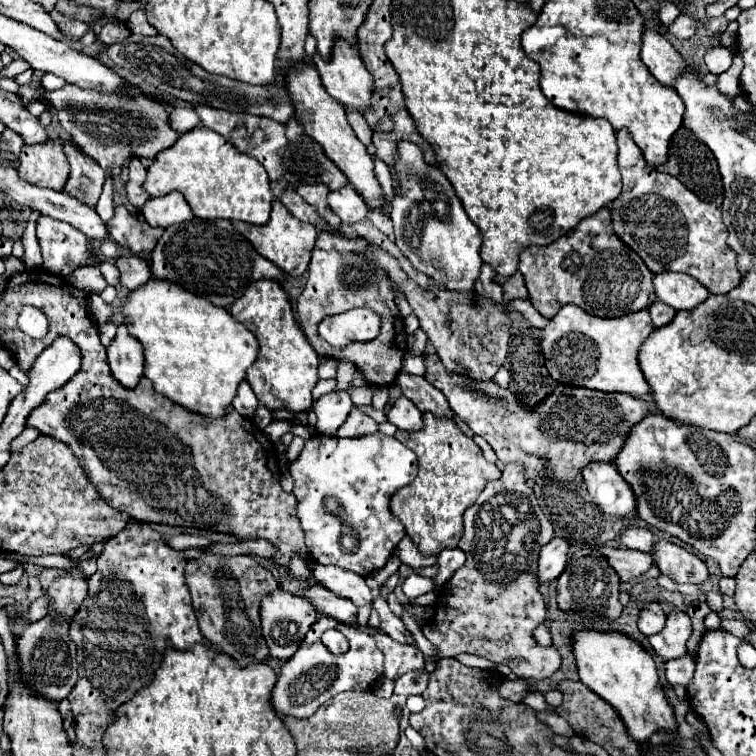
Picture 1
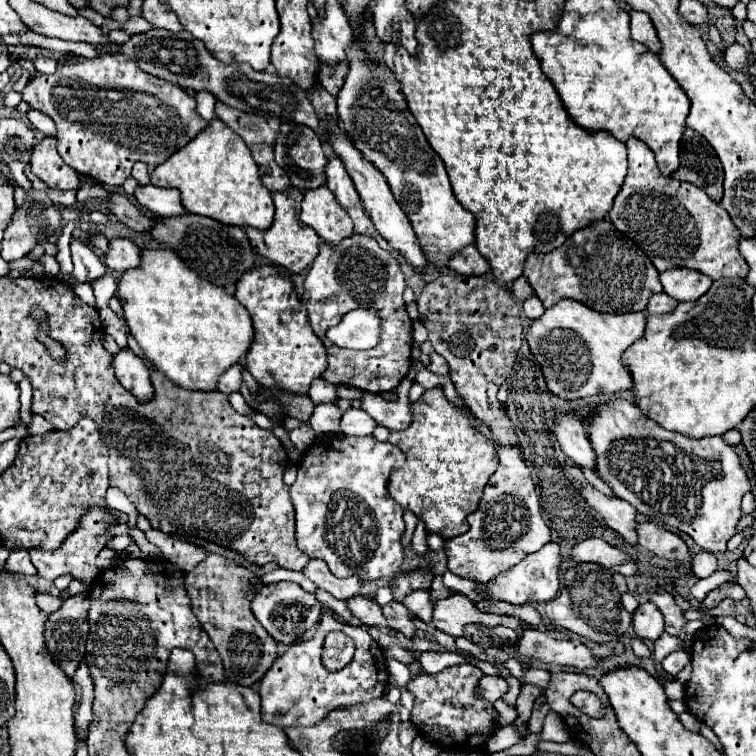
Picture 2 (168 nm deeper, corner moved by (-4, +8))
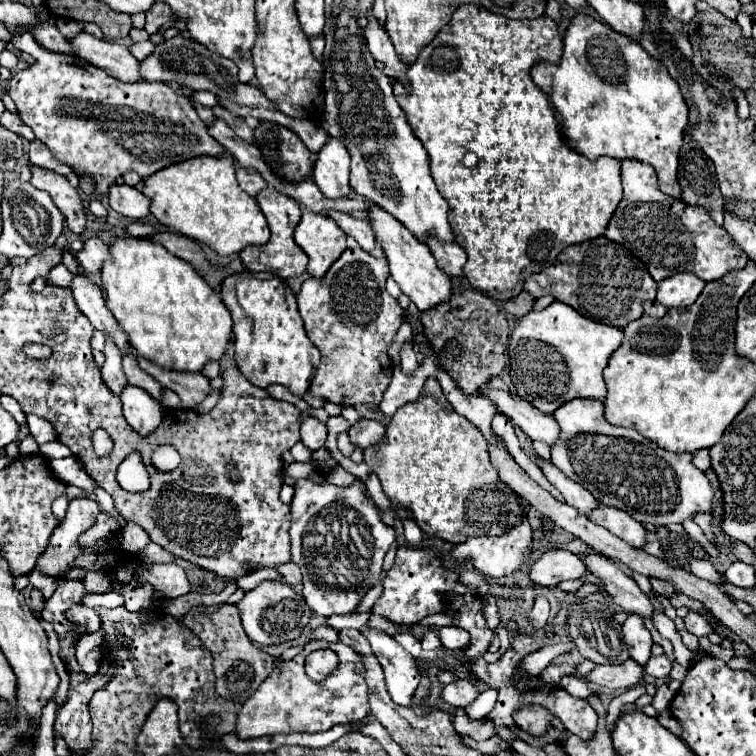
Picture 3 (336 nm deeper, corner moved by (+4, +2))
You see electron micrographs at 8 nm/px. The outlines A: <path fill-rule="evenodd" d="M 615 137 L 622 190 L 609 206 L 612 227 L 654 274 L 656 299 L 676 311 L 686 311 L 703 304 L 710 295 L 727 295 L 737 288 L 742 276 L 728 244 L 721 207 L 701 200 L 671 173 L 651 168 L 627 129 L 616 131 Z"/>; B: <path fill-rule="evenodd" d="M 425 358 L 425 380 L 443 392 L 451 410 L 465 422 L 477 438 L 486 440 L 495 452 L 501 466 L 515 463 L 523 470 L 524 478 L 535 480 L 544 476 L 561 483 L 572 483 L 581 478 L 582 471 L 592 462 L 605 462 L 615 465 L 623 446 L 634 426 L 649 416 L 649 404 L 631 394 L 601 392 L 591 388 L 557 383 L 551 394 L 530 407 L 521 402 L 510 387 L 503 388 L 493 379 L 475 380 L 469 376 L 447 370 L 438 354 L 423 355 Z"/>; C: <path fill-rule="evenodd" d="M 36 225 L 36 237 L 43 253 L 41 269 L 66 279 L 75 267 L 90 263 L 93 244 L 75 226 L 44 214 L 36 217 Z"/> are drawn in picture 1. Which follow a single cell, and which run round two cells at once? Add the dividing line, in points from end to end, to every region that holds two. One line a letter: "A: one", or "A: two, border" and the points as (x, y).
A: two, border (654, 274), (667, 270), (689, 273), (710, 294)
B: one
C: one

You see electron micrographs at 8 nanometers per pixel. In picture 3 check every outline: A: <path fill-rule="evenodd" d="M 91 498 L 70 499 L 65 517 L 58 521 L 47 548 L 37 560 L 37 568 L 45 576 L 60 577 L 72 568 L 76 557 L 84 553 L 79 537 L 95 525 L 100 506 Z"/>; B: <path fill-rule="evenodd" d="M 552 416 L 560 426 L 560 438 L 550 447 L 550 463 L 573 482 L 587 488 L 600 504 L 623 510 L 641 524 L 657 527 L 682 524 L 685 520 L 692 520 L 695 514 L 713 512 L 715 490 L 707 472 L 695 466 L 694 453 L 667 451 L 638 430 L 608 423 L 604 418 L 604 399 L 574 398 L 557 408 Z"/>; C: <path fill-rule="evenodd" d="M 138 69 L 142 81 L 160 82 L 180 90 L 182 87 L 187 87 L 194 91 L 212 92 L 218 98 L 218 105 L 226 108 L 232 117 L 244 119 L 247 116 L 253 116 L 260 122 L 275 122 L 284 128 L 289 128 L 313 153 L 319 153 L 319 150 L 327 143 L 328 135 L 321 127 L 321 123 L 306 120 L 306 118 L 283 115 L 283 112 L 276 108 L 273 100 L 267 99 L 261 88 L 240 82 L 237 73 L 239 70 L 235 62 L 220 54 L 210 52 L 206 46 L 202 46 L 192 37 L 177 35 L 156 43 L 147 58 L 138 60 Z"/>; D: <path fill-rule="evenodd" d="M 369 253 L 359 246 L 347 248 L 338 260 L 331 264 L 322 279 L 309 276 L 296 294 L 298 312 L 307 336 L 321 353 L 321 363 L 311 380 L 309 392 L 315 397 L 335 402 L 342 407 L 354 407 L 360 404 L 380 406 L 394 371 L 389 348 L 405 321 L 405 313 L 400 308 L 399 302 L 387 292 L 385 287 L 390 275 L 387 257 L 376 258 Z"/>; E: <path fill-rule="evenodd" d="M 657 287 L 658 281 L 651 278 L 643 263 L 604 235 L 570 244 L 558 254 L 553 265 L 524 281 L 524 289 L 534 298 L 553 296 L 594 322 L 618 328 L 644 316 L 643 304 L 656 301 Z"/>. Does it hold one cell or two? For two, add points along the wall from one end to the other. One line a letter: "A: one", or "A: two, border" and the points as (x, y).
A: one
B: one
C: one
D: one
E: one

